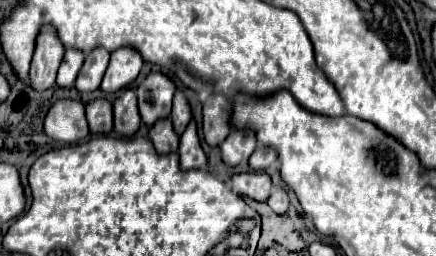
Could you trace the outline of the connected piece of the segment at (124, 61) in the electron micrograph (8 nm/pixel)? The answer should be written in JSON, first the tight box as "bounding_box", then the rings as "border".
{"bounding_box":[100,45,144,93],"border":[[[126,45],[126,47],[116,49],[110,57],[110,65],[106,69],[100,89],[104,93],[116,93],[116,91],[124,89],[138,77],[142,65],[144,65],[144,59],[142,59],[140,51],[136,51],[134,47]]]}

